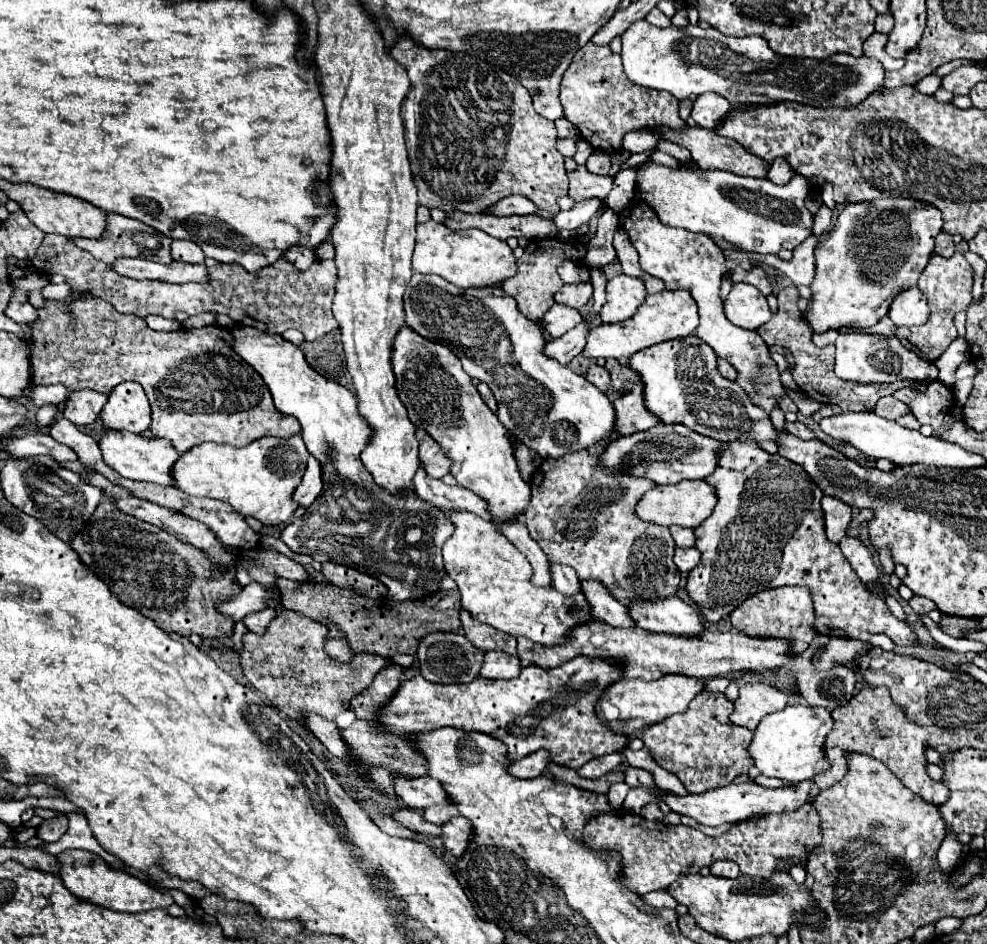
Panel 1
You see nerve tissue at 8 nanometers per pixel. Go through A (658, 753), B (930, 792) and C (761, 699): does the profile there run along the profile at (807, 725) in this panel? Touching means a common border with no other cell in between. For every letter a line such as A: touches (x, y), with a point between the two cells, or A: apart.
A: touches (749, 751)
B: touches (826, 770)
C: touches (768, 714)

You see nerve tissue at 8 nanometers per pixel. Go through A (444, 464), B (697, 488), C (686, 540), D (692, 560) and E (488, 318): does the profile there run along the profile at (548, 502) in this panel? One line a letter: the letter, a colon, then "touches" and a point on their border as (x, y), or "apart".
A: apart
B: touches (645, 519)
C: touches (672, 536)
D: touches (674, 562)
E: touches (572, 451)

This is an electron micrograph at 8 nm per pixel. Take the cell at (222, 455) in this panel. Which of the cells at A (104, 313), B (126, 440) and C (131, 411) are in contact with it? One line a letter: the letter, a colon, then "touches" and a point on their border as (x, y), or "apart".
A: touches (242, 446)
B: touches (172, 471)
C: apart

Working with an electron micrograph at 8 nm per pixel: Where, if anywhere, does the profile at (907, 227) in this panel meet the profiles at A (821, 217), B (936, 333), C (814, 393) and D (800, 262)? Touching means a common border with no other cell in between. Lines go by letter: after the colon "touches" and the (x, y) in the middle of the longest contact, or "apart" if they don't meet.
A: touches (828, 228)
B: touches (923, 269)
C: touches (806, 323)
D: touches (814, 262)

